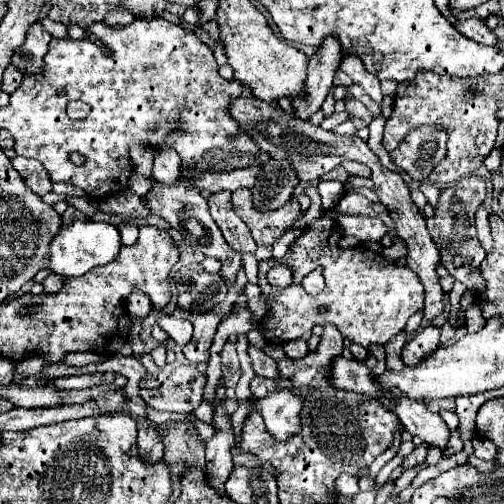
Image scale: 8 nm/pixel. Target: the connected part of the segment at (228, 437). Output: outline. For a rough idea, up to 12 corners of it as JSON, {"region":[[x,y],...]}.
{"region":[[216,411],[216,435],[206,443],[210,485],[224,493],[234,467],[234,433],[228,415]]}

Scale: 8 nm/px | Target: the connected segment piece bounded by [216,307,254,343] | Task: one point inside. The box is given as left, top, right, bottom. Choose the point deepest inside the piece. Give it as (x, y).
(239, 323)

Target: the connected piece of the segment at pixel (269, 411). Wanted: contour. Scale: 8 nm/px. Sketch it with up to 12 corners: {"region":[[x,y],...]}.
{"region":[[290,389],[250,399],[268,433],[288,441],[300,433],[304,397]]}

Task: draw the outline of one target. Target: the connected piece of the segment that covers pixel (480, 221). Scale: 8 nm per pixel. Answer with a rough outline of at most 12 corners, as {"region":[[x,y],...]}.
{"region":[[476,211],[478,239],[486,253],[492,251],[488,211]]}

